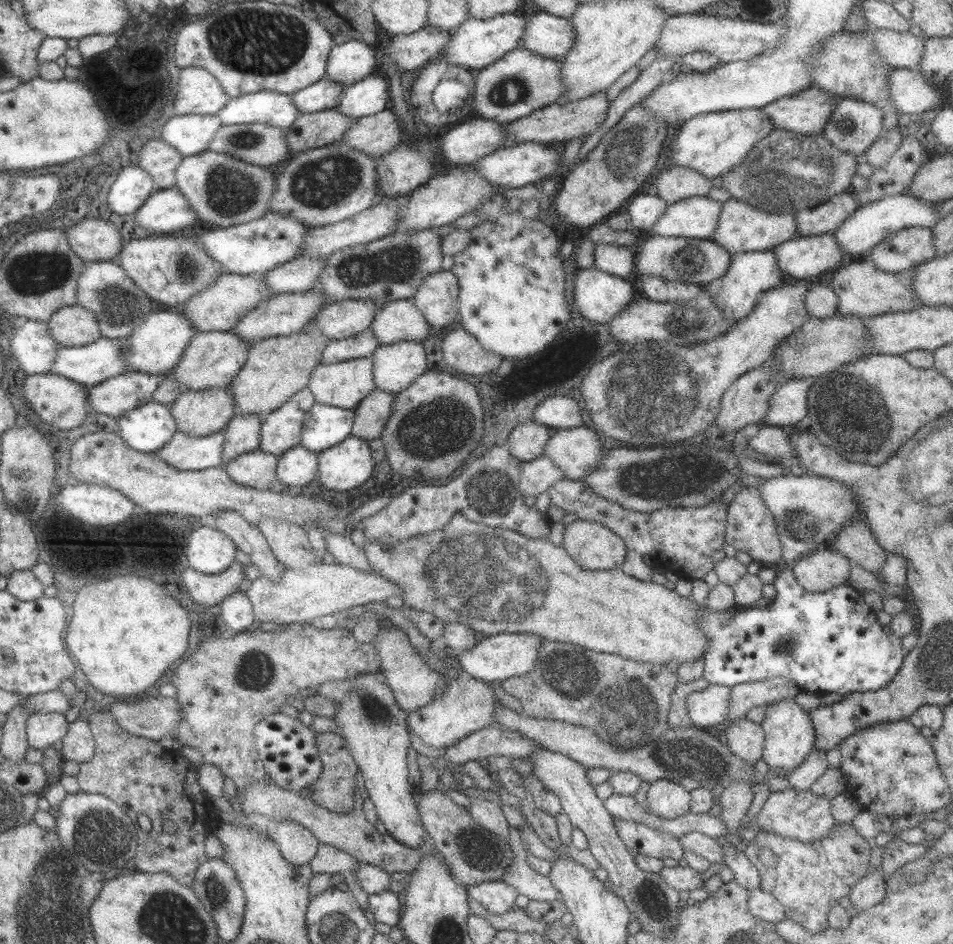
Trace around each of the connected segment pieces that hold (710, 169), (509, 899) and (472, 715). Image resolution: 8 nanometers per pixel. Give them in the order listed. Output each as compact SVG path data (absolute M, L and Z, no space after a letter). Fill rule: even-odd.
M761 109L729 110L711 112L689 118L681 124L679 134L671 143L670 150L674 166L681 166L697 172L705 178L727 176L733 167L741 164L747 153L773 131L771 120Z
M488 880L465 887L469 899L480 902L486 911L493 914L504 913L510 909L518 892L500 880Z
M462 674L455 679L449 679L449 684L442 695L437 695L427 704L408 713L407 727L411 728L411 732L425 746L433 746L433 748L451 746L465 736L493 724L496 702L498 703L493 695L491 683Z

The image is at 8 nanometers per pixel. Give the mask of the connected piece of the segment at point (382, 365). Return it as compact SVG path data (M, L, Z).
M415 342L377 345L371 355L375 389L385 392L398 393L427 370L423 345Z

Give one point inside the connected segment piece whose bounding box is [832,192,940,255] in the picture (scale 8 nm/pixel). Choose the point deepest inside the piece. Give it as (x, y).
(870, 224)

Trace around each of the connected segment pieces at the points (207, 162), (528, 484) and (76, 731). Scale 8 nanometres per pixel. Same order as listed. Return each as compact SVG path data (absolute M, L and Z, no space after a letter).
M209 150L200 154L183 157L175 170L175 186L196 212L199 222L209 222L209 226L229 227L257 220L266 213L269 201L273 198L275 176L266 166L257 166L236 159L234 156L217 154Z
M541 455L529 462L522 462L518 489L523 497L537 496L563 478L563 471L549 457Z
M76 719L69 723L67 734L61 740L61 758L82 763L92 759L94 750L93 736L87 719Z

